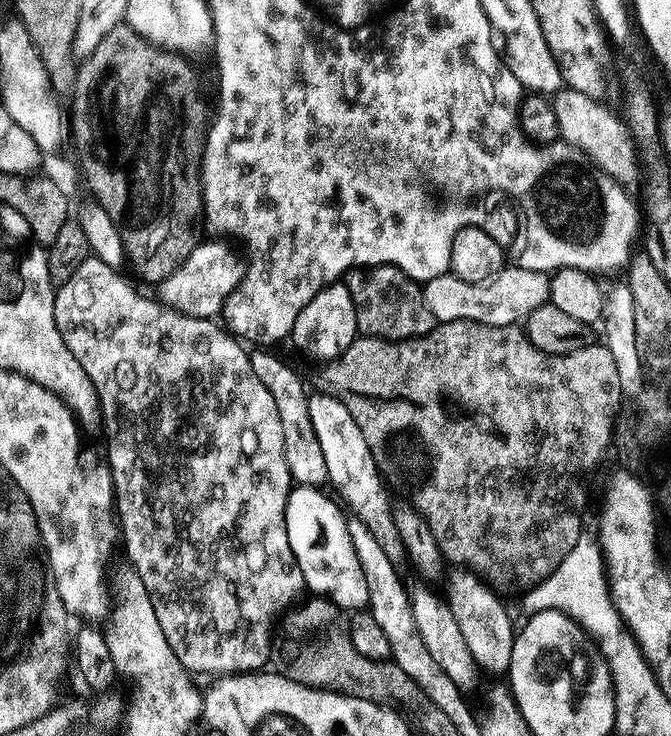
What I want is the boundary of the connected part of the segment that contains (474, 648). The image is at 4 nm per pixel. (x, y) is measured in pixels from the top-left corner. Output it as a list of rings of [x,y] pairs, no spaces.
[[[456,570],[447,577],[446,603],[452,611],[452,619],[458,622],[458,630],[462,630],[462,638],[466,638],[466,646],[470,654],[474,654],[474,662],[481,673],[489,672],[492,676],[503,677],[510,666],[510,658],[514,650],[516,632],[512,628],[512,620],[506,609],[500,605],[501,600],[474,572]]]

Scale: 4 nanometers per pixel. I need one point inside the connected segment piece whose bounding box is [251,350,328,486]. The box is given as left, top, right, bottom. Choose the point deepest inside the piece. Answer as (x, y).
(304, 459)

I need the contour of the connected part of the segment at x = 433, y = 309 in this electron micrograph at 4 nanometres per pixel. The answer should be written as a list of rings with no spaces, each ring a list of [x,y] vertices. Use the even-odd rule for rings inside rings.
[[[505,266],[500,273],[482,284],[466,282],[462,278],[445,274],[427,281],[423,285],[426,306],[438,322],[473,320],[479,324],[502,326],[516,324],[527,318],[550,300],[550,276],[546,272],[535,272],[526,268]]]

